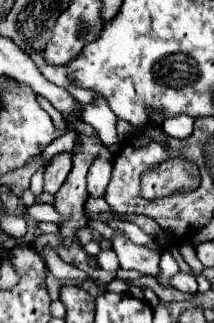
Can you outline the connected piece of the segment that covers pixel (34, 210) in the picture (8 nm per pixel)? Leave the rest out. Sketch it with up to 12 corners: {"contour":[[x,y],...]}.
{"contour":[[35,203],[27,208],[31,218],[38,222],[60,224],[64,217],[53,205]]}

